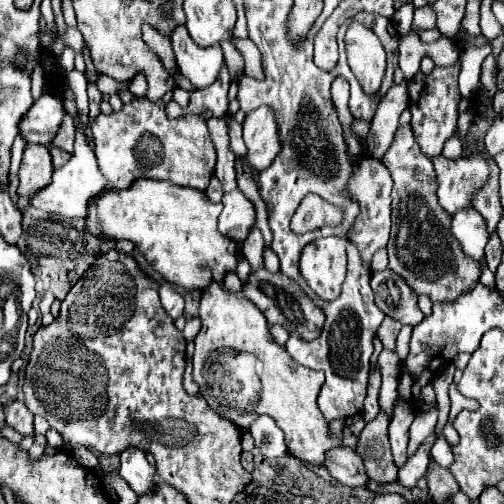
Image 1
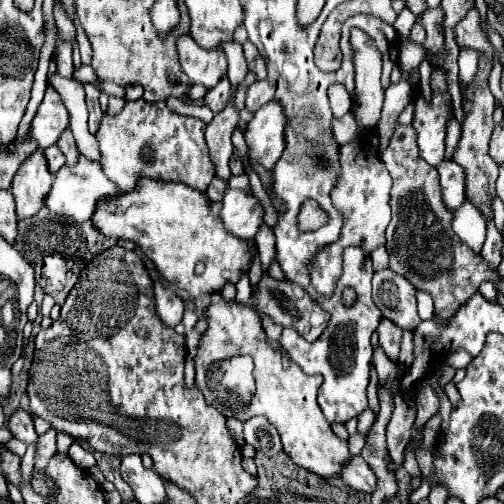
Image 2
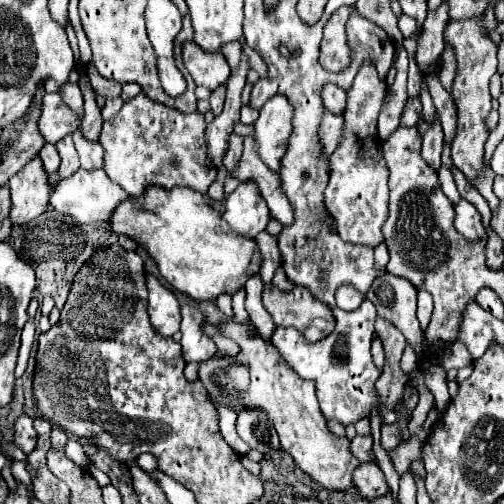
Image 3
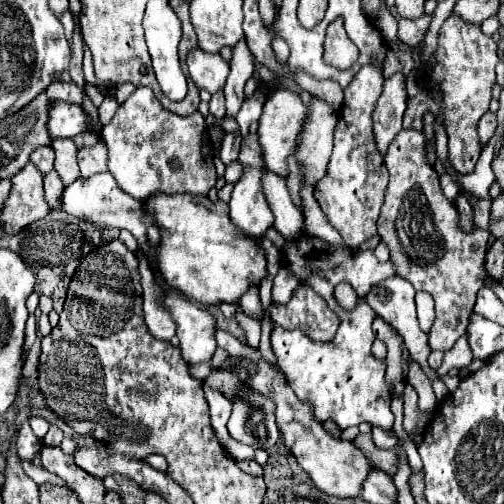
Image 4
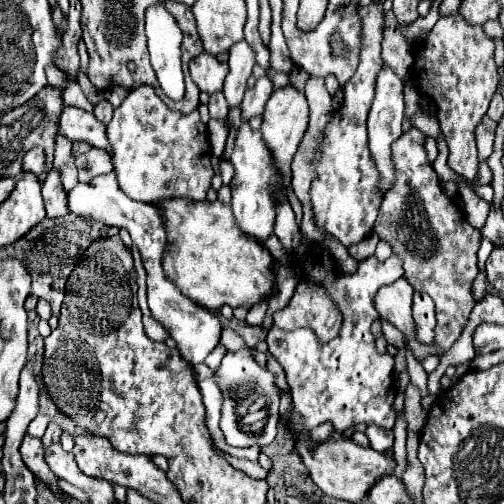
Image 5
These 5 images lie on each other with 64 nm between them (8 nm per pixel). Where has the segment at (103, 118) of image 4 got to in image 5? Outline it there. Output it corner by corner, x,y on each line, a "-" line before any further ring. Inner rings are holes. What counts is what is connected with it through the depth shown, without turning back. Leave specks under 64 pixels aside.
102,100
94,106
94,116
100,120
100,122
110,122
112,120
112,112
114,112
114,106
108,102
108,100

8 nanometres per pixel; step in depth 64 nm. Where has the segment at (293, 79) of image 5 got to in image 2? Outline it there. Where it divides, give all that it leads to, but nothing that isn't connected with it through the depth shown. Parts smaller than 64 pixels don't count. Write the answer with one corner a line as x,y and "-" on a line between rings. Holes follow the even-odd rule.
332,84
328,88
328,98
330,98
330,106
332,106
332,112
336,118
342,118
350,112
352,108
352,100
350,100
350,94
346,90
344,84

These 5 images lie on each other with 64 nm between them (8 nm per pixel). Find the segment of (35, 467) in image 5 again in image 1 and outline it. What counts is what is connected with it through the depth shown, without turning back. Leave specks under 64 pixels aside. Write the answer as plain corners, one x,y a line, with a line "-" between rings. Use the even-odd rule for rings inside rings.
12,400
4,406
4,416
6,416
6,424
12,426
14,430
18,430
20,434
28,436
34,432
32,426
32,412
24,406
22,400

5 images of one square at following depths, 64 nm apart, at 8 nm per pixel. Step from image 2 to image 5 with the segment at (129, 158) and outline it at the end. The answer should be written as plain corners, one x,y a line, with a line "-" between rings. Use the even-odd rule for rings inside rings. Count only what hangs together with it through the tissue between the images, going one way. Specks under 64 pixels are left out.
140,86
130,90
126,100
114,110
106,134
112,146
112,166
118,184
132,200
160,204
168,198
206,198
214,170
208,154
208,132
198,110
186,116
168,110
152,86

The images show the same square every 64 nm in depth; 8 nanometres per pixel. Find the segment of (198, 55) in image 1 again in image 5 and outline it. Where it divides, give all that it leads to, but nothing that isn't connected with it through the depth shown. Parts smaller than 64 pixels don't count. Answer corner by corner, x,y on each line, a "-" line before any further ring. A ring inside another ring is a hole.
202,52
200,56
190,60
190,76
202,92
208,94
220,92
226,74
228,74
228,64
220,62
216,56
208,52

